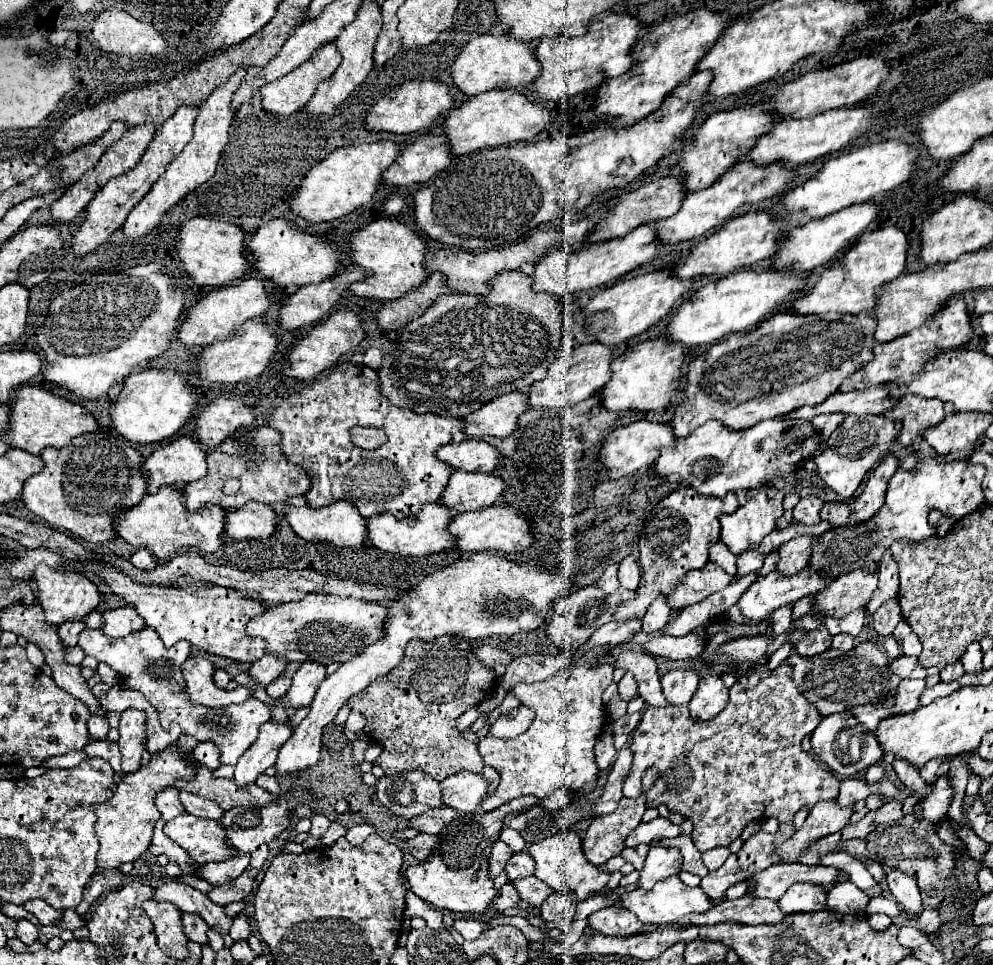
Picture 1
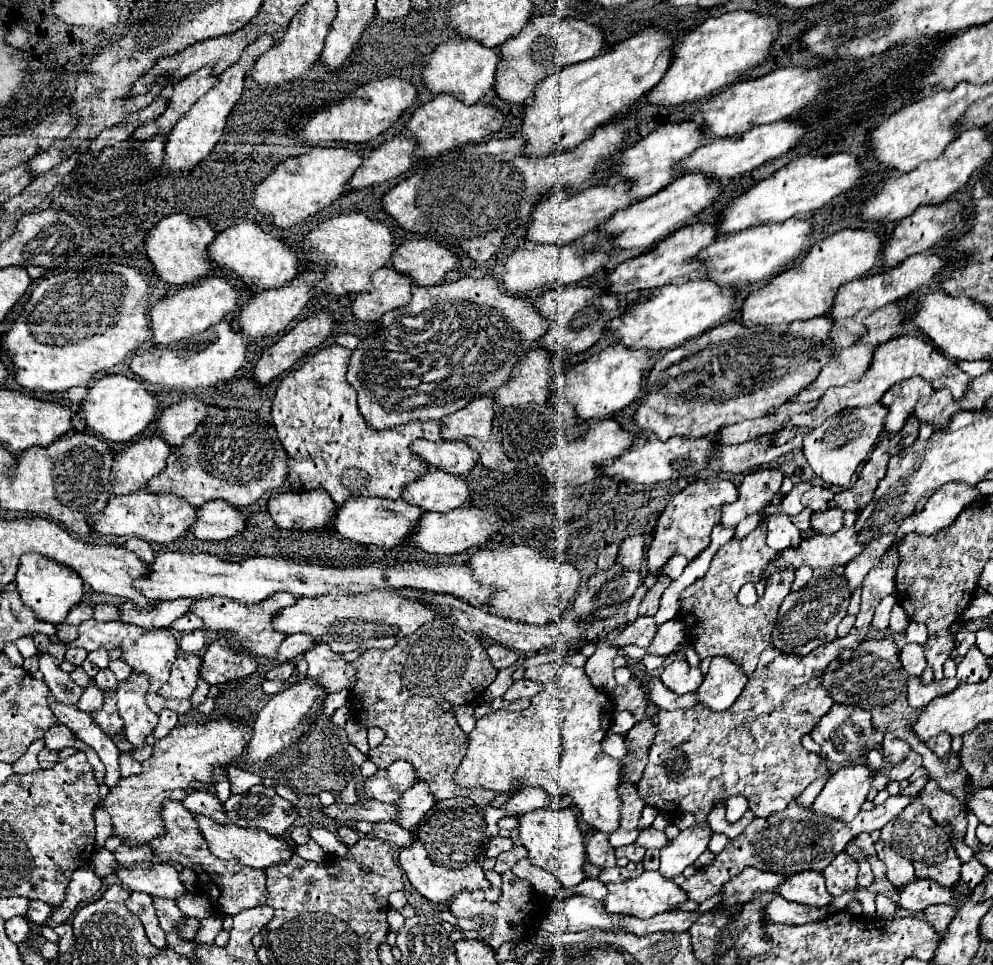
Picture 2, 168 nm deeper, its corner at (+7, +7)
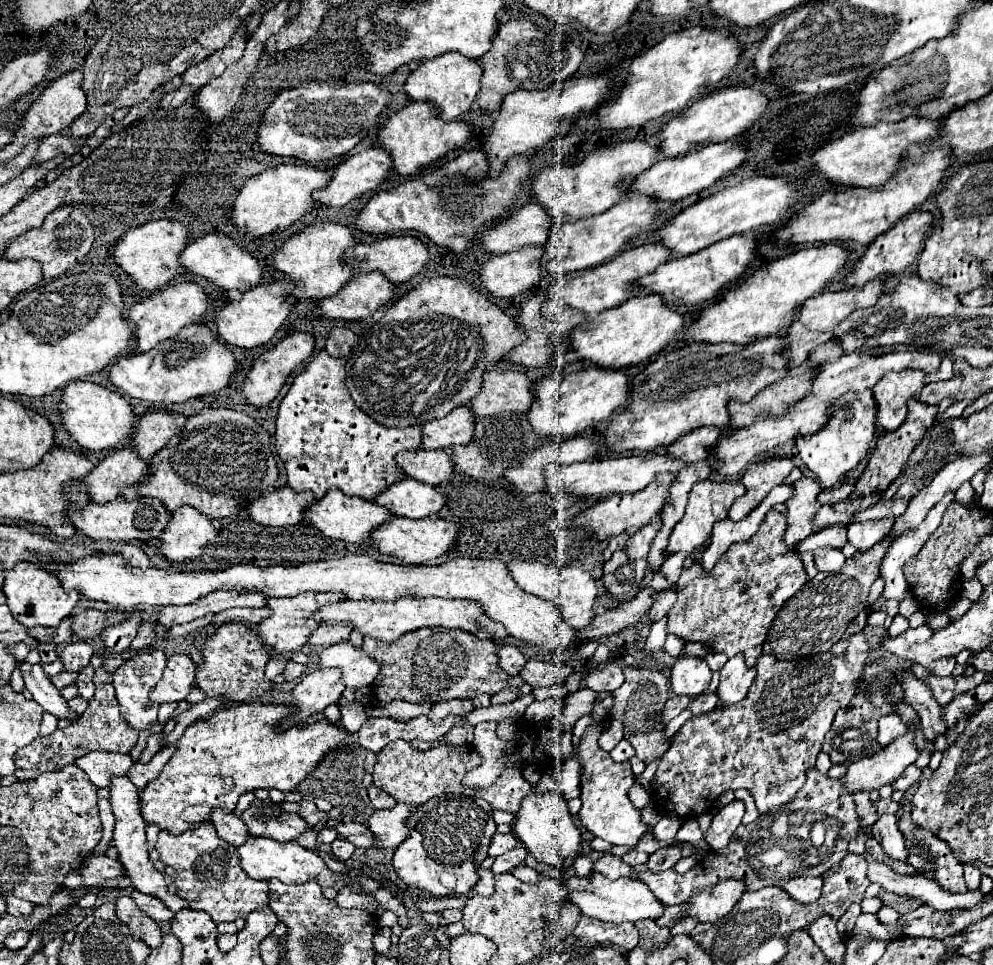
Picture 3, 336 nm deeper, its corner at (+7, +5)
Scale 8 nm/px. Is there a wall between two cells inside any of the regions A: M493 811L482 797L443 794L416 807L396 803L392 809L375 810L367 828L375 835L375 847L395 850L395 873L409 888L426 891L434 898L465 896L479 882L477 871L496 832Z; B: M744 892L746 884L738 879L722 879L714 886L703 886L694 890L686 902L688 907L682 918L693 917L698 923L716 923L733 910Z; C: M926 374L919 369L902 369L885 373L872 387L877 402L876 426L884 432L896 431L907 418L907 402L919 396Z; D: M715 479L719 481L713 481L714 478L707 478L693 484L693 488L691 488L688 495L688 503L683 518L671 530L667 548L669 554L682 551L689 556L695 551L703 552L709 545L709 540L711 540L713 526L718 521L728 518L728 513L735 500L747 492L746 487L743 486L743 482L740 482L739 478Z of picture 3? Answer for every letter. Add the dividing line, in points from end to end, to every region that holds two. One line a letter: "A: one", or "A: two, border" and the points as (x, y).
A: two, border (415, 807), (405, 820), (408, 835), (395, 849)
B: one
C: one
D: one

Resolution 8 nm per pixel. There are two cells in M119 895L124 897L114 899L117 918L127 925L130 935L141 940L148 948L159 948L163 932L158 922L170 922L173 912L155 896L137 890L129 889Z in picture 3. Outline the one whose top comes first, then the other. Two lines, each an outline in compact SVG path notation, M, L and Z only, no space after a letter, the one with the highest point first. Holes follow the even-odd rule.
M129 889L127 894L133 899L137 907L147 914L147 917L156 922L170 922L173 918L173 912L163 906L163 902L156 899L155 896L146 895L137 890Z
M127 892L119 895L124 897L115 898L115 914L117 918L127 925L130 935L141 940L148 948L159 948L162 945L160 925L154 919L143 913Z

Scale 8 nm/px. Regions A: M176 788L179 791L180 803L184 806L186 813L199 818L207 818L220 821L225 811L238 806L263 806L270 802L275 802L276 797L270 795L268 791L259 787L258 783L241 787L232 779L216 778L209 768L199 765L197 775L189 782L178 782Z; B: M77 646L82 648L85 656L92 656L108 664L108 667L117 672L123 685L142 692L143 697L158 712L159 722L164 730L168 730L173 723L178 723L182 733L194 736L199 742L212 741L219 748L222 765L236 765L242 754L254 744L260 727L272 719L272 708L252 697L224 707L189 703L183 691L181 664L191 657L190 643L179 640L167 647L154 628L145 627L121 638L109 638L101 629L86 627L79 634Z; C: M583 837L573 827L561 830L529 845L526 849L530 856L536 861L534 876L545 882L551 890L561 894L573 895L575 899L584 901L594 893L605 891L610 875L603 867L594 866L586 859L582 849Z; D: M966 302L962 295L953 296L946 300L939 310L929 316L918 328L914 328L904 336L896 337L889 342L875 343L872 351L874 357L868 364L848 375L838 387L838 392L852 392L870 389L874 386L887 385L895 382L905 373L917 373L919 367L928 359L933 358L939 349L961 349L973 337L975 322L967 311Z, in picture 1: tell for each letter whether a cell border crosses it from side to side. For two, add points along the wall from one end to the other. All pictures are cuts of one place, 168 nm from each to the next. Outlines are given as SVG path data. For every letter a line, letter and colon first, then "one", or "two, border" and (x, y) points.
A: two, border (179, 791), (190, 791), (203, 797), (208, 797), (224, 811)
B: one
C: one
D: one

